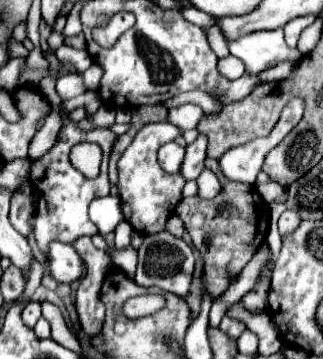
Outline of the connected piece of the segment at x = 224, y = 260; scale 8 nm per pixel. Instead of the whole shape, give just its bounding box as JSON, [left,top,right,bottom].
[176,158,268,300]

